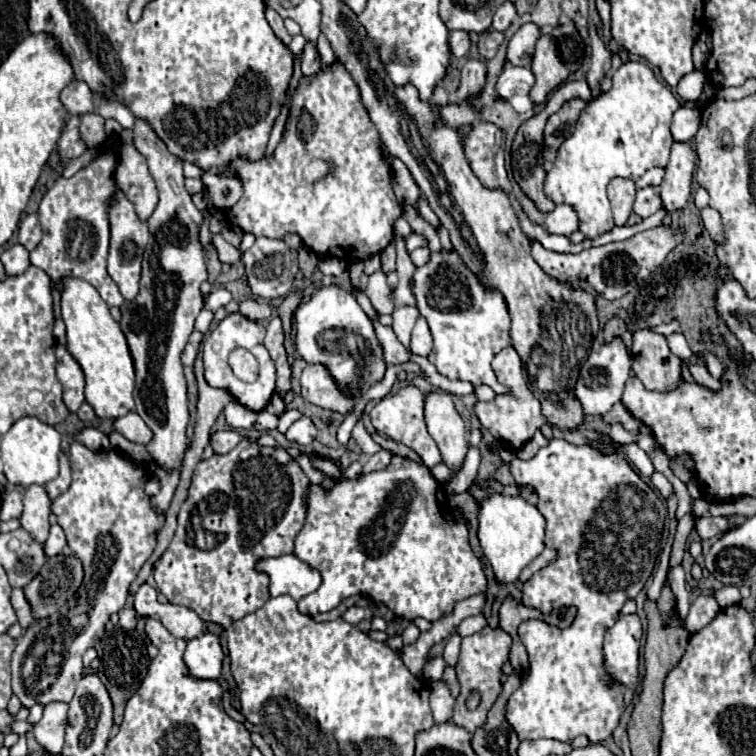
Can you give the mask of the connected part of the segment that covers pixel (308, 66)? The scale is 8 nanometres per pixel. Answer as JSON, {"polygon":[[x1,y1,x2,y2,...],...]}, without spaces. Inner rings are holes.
{"polygon":[[306,43,304,55,302,55,302,73,304,75,316,75,320,71,320,57,312,43]]}

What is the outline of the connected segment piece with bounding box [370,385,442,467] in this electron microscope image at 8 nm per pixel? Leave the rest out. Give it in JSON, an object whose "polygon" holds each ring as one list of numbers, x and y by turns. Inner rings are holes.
{"polygon":[[406,385,396,395,388,395,382,401,378,401,374,405,374,409,370,411,370,419,380,435,388,435,394,441,400,441,400,443,408,445,410,449,414,449,426,467,434,467,434,465,442,463,442,455,438,451,438,445,434,443,434,439,430,437,430,433,426,429,424,395,414,385]]}

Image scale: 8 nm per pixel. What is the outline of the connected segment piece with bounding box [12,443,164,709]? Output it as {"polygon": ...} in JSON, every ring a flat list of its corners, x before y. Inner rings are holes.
{"polygon":[[72,443,68,459,72,469,72,485,64,495,52,501,52,513,58,517,58,525,64,529,72,553,78,555,84,563,84,583,74,595,62,619,56,619,52,615,50,619,34,623,16,643,12,655,12,691,20,699,22,707,28,709,32,707,32,703,40,703,40,705,48,705,52,701,70,703,76,685,84,675,82,655,104,635,104,625,108,623,110,615,124,607,130,583,136,579,144,561,152,555,156,545,156,533,164,523,164,517,152,509,150,497,144,493,144,483,148,479,146,471,136,463,132,463,126,455,122,455,116,449,94,453,80,443]]}

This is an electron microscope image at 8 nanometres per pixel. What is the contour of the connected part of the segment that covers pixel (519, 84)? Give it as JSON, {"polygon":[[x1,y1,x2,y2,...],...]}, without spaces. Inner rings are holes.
{"polygon":[[506,63,502,75,498,77,496,91,502,99,510,99,512,95,528,95,534,85,534,75,528,67,516,67]]}

